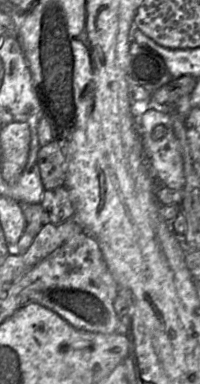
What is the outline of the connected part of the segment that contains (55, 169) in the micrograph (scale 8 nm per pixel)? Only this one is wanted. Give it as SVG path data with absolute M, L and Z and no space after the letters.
M55 140L40 146L38 166L45 190L65 186L65 158Z

